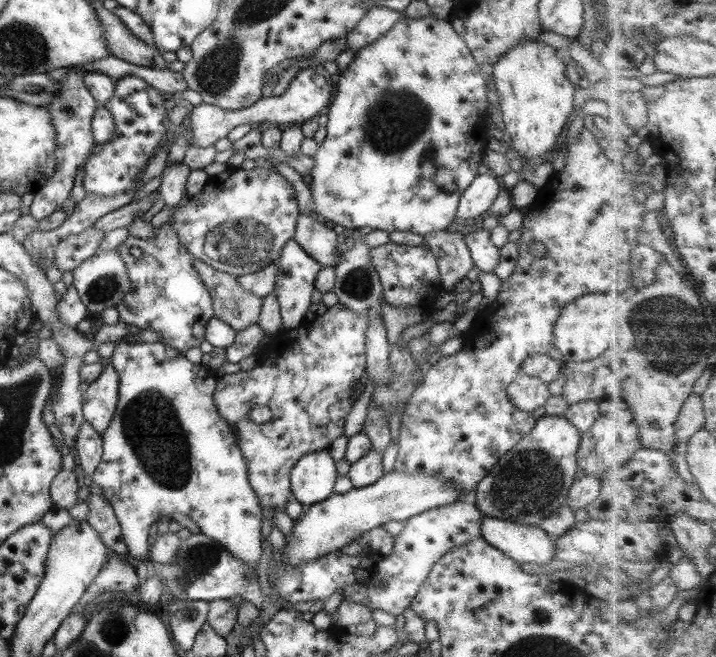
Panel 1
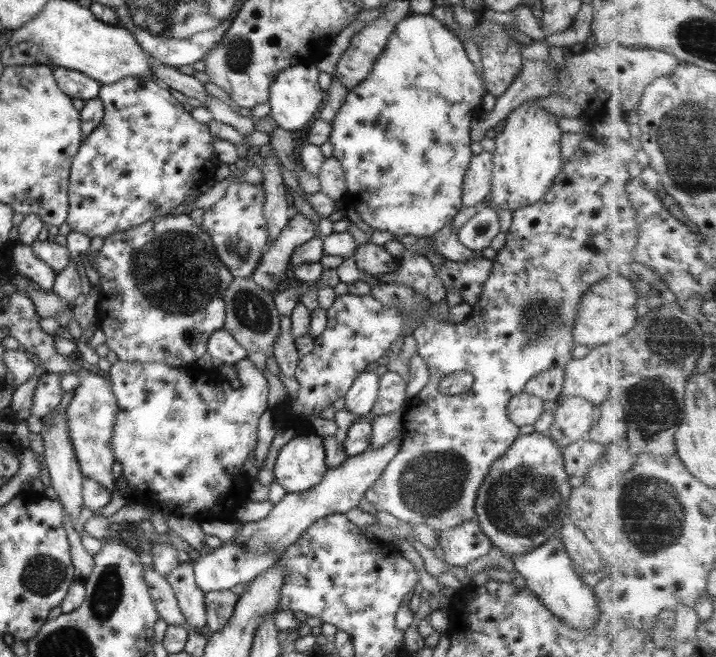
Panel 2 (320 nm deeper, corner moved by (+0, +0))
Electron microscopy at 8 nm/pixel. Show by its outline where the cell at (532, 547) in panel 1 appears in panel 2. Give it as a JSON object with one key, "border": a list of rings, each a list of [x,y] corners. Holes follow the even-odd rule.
{"border":[[[557,536],[550,537],[533,551],[515,555],[511,561],[515,570],[525,579],[525,587],[561,623],[565,623],[567,627],[571,627],[575,631],[583,632],[597,623],[599,611],[594,597],[593,586],[585,585],[573,571],[571,560],[568,558],[565,548]]]}

